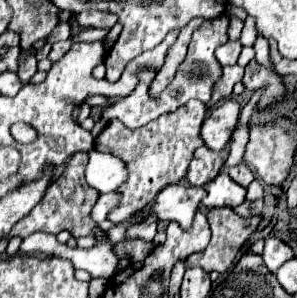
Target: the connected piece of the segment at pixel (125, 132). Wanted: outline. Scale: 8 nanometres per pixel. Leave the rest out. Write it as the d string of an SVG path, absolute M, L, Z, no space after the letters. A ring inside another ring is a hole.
M188 101L186 105L182 105L182 109L176 109L174 113L166 113L134 131L128 129L118 119L106 125L106 129L94 141L96 151L112 153L120 157L128 167L128 181L126 185L122 185L122 189L116 191L120 195L120 203L108 213L108 221L116 225L128 221L128 217L134 211L148 207L166 185L178 183L184 179L192 153L200 145L204 145L204 141L200 139L204 113L206 113L206 105L202 101Z

